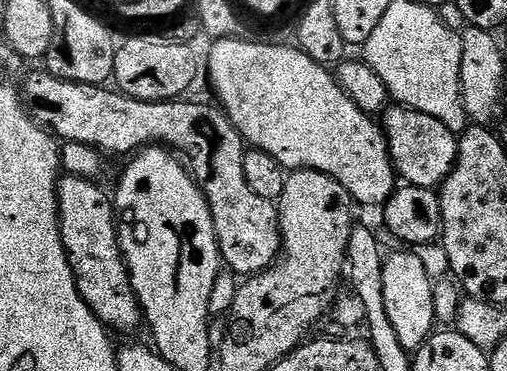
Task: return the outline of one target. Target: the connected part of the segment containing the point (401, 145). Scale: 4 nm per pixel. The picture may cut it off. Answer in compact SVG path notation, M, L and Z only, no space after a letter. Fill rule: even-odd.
M390 106L385 109L386 124L384 133L386 145L390 151L390 160L394 163L394 171L403 176L406 184L417 188L437 189L453 170L458 153L458 136L444 122L436 122L436 118L428 118L428 114L420 114L411 108Z

